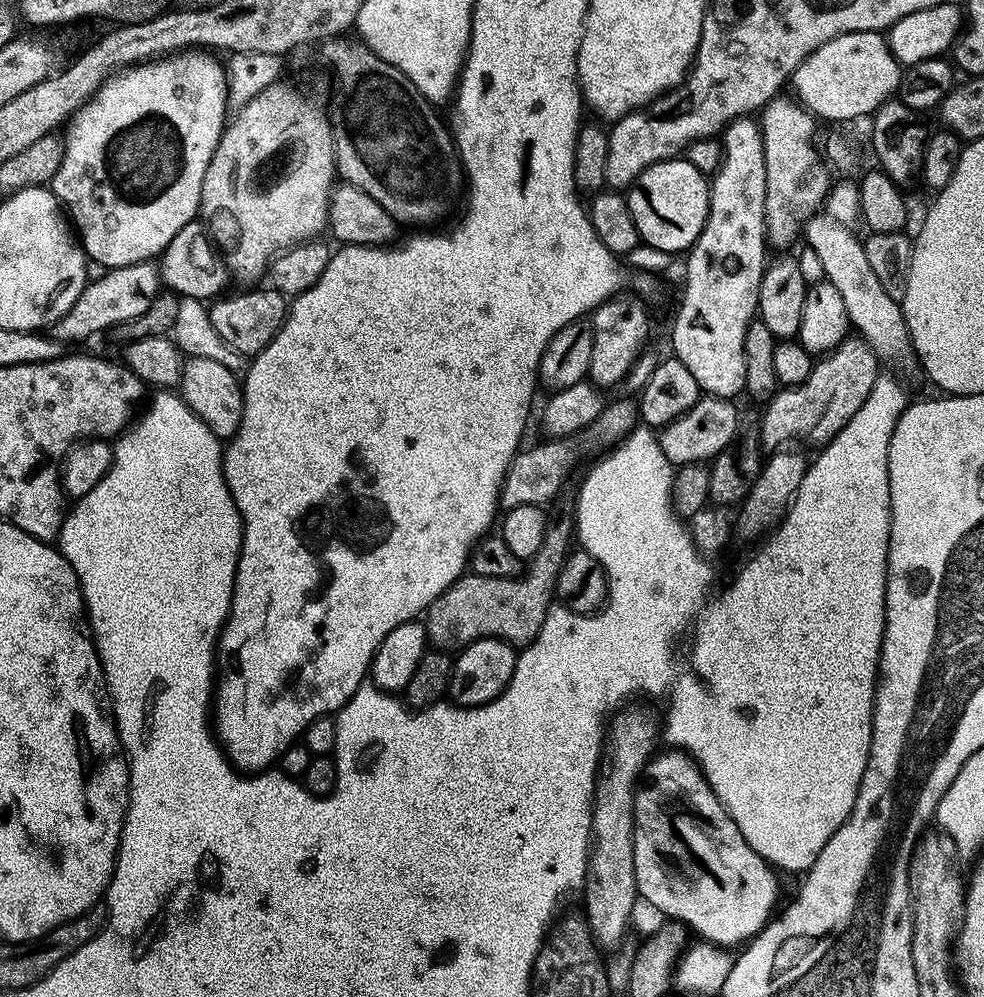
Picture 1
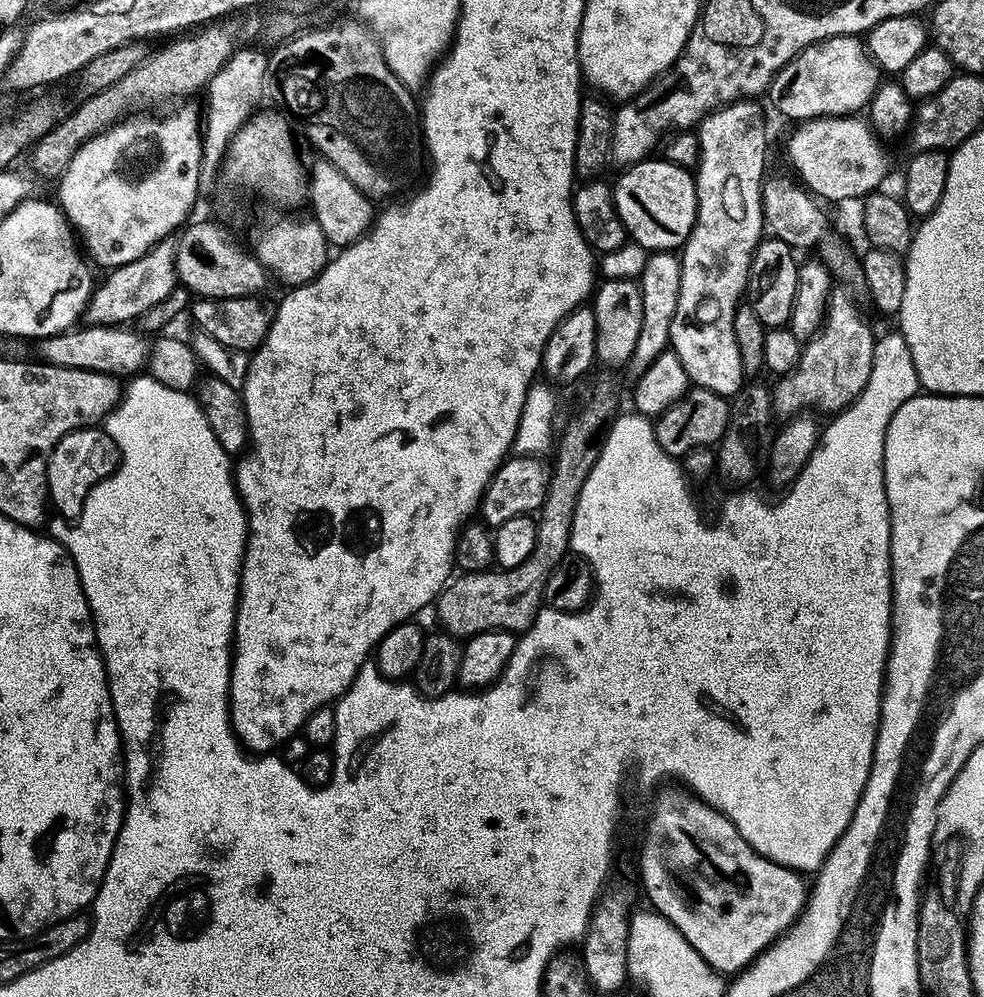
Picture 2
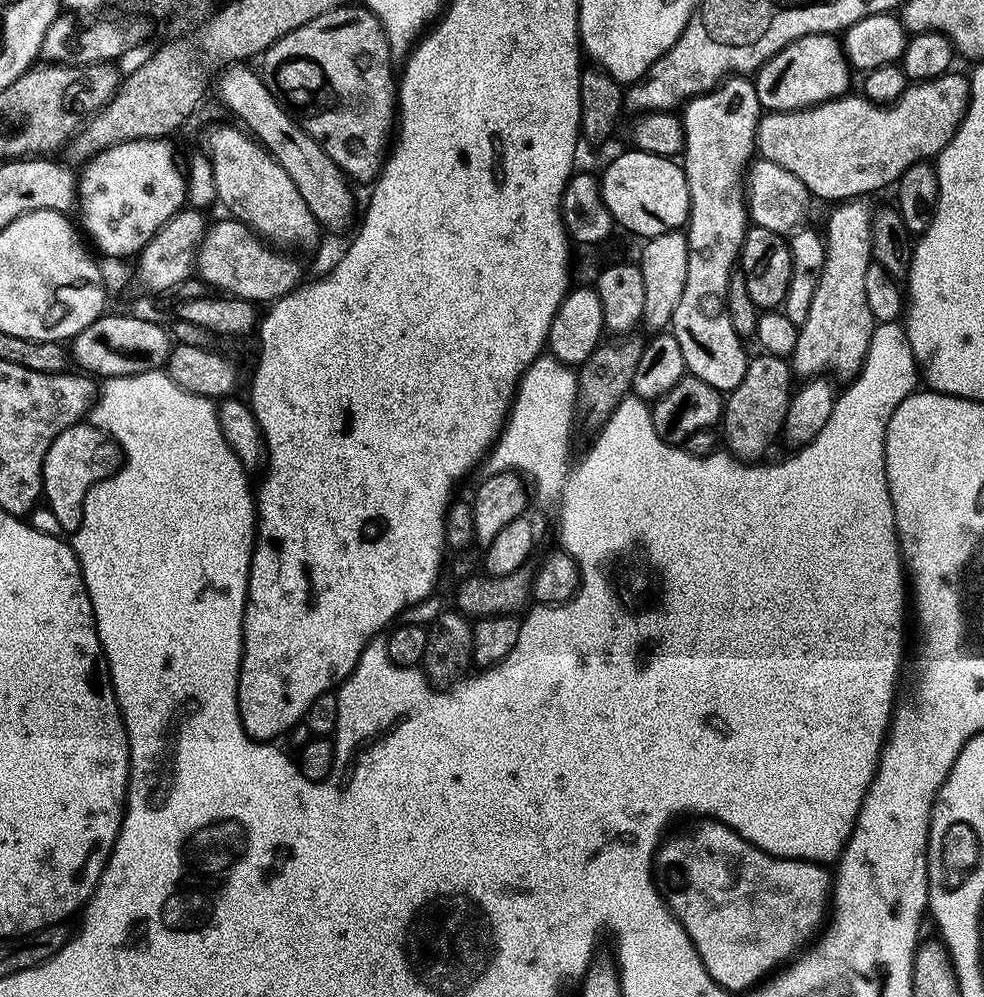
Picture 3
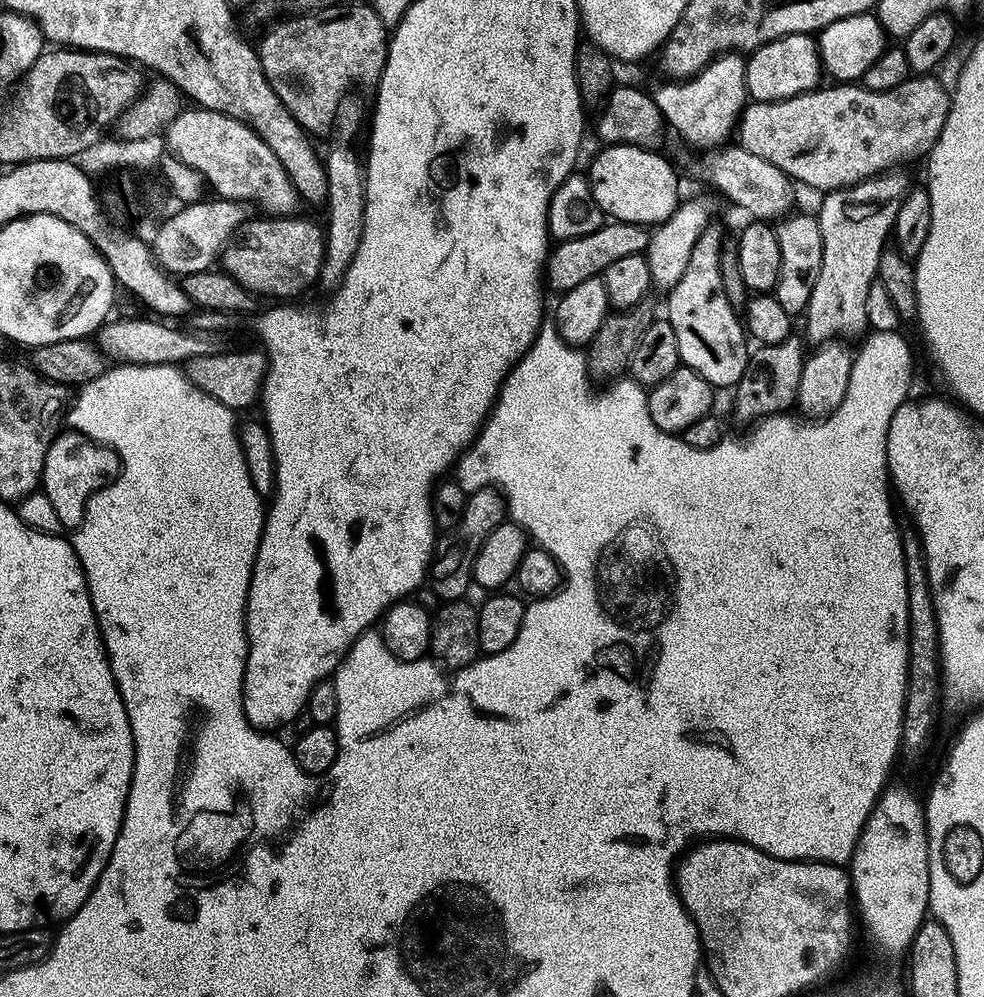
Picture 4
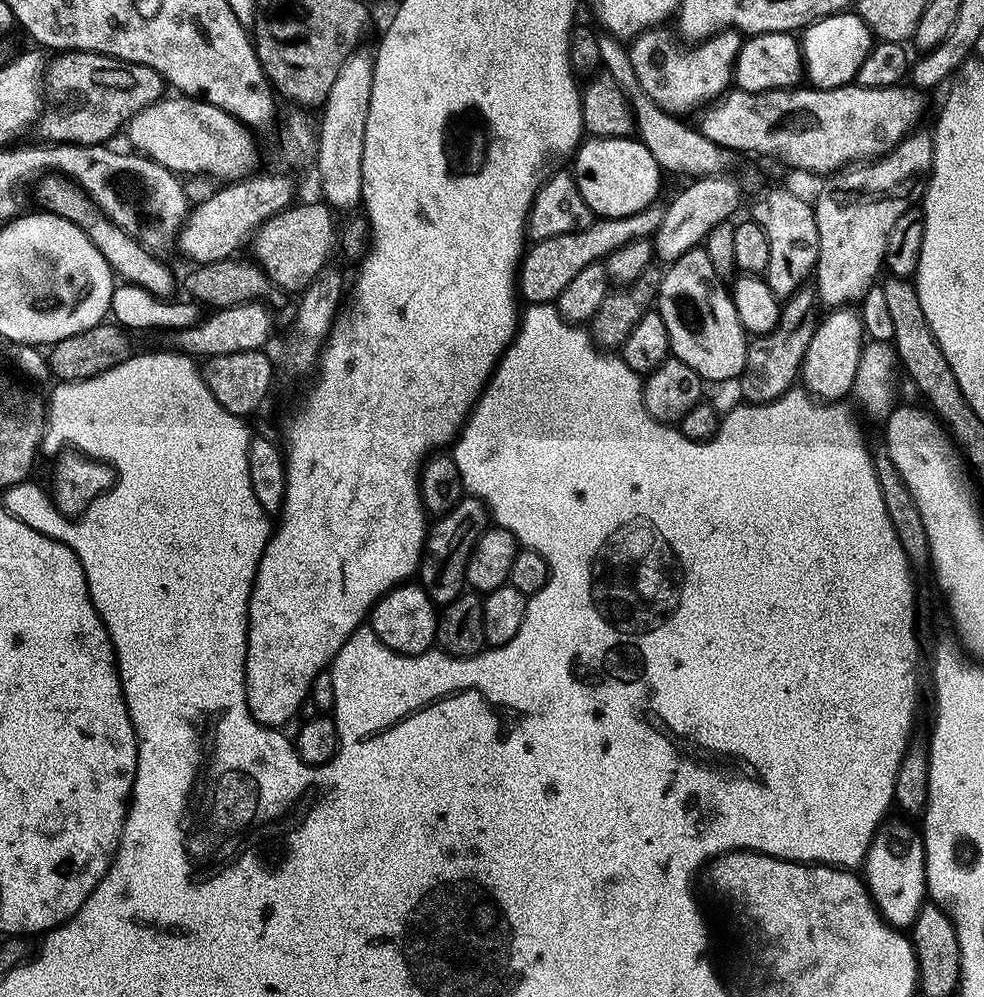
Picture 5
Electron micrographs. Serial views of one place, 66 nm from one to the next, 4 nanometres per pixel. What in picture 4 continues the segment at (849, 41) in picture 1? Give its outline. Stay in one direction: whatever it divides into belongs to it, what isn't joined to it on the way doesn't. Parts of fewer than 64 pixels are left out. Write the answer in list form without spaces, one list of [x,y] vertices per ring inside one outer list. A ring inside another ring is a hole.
[[[795,32],[766,42],[750,53],[744,66],[748,95],[753,101],[785,100],[813,91],[821,83],[820,76],[822,77],[820,50],[817,41],[806,32]]]

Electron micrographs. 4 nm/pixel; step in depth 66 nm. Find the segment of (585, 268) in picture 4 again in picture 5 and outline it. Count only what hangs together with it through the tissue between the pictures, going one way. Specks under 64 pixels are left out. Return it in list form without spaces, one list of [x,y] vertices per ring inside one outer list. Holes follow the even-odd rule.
[[[657,202],[638,214],[610,219],[599,217],[588,228],[575,233],[561,233],[537,240],[525,251],[518,269],[518,292],[528,304],[553,303],[571,279],[586,265],[603,261],[626,242],[647,239],[654,235],[664,220],[667,205]]]

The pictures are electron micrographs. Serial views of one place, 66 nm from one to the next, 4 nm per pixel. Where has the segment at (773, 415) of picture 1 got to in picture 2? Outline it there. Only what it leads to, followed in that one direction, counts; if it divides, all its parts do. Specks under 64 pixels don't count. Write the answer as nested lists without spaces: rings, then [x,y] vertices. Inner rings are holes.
[[[833,287],[831,296],[827,300],[823,323],[815,333],[803,341],[800,357],[795,366],[789,372],[783,373],[777,379],[780,380],[777,384],[771,385],[773,413],[777,417],[787,418],[805,410],[815,410],[817,413],[828,412],[827,414],[844,411],[849,404],[853,404],[860,397],[870,378],[876,341],[877,337],[872,336],[872,328],[864,321],[864,316],[860,313],[855,298],[844,288]]]

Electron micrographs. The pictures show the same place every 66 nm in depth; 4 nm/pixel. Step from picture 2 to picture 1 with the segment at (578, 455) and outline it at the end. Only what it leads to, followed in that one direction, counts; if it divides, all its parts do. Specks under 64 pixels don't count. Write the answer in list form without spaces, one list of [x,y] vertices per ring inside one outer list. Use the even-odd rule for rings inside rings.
[[[573,489],[570,490],[561,490],[554,499],[554,510],[547,519],[542,546],[538,554],[534,554],[531,560],[527,561],[523,574],[510,578],[490,578],[471,574],[459,576],[428,607],[422,623],[428,629],[428,638],[433,645],[444,650],[456,650],[476,639],[496,637],[513,646],[523,646],[536,637],[538,630],[542,630],[542,622],[548,609],[552,606],[558,574],[572,546],[570,538],[573,539],[574,536],[577,495]]]

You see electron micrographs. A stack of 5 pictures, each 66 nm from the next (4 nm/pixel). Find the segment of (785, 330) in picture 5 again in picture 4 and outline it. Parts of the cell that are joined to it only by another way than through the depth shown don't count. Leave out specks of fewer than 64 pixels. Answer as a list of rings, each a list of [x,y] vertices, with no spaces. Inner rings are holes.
[[[791,334],[777,344],[759,345],[749,355],[746,370],[742,370],[742,378],[734,385],[738,419],[755,422],[766,416],[787,413],[795,405],[806,355],[806,348],[800,345],[800,340],[796,336]]]

